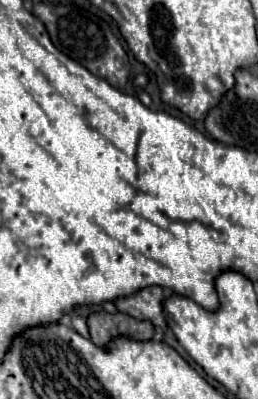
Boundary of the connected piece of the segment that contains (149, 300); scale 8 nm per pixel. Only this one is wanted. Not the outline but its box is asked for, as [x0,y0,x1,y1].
[115,286,169,330]

